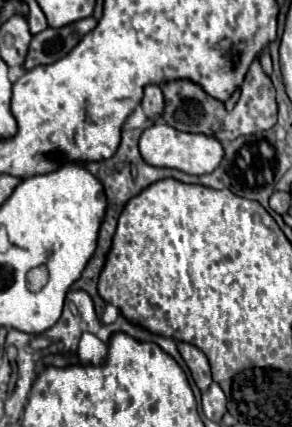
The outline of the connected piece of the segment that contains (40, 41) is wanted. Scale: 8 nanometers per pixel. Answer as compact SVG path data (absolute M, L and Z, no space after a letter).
M84 18L74 24L62 26L58 30L46 28L44 32L32 36L30 50L24 62L24 70L32 70L42 64L52 64L64 58L82 40L82 36L90 32L94 26L96 26L94 18Z

